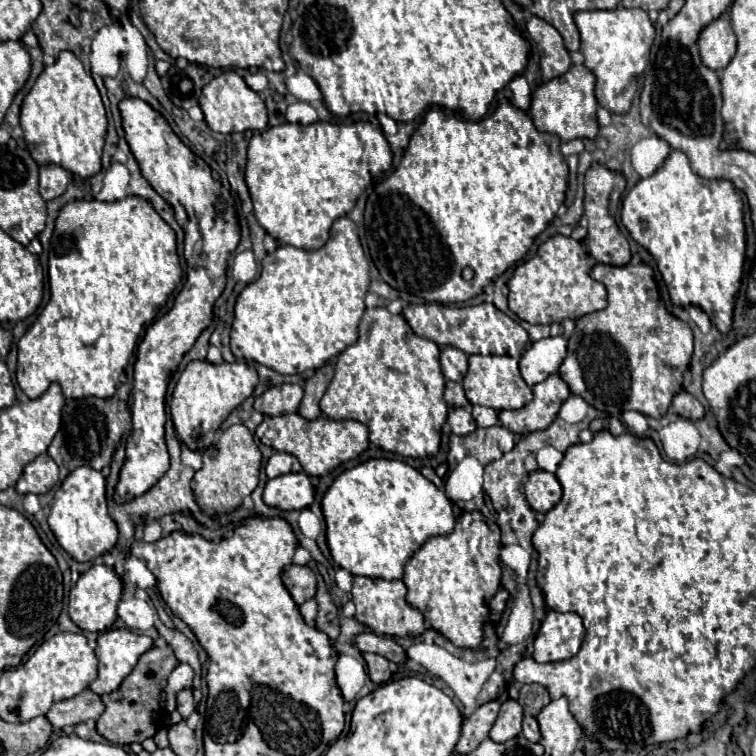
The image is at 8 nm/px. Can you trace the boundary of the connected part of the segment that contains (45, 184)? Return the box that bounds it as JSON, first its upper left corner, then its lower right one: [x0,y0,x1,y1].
[40,165,72,201]

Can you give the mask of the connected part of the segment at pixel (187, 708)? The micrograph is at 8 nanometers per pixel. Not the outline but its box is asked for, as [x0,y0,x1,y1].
[176,689,194,719]

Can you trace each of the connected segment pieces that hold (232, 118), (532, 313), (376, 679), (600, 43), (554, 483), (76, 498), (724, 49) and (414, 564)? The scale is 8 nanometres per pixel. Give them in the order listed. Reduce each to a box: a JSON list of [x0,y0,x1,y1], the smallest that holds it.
[[200,71,268,133],[508,235,608,325],[364,653,392,685],[574,9,654,115],[524,469,562,513],[48,467,118,561],[698,19,736,71],[404,511,500,649]]

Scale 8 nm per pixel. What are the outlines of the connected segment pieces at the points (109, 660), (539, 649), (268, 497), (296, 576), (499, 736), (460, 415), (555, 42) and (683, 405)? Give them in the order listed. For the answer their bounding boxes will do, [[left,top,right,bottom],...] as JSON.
[[90,629,152,695],[534,611,584,663],[264,473,314,511],[282,565,316,605],[490,699,522,743],[448,407,476,435],[526,17,572,81],[672,391,704,421]]

